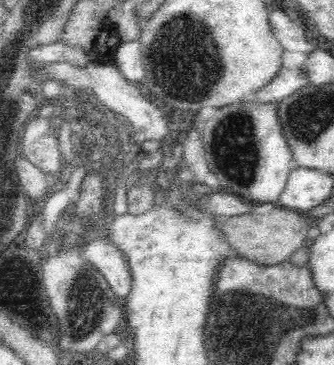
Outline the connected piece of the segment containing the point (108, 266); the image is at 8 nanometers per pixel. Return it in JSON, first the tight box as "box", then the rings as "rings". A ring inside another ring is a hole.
{"box":[85,237,133,299],"rings":[[[107,237],[90,238],[85,257],[89,257],[89,261],[93,261],[93,265],[105,275],[113,292],[119,298],[127,299],[133,286],[133,271],[121,247]]]}

